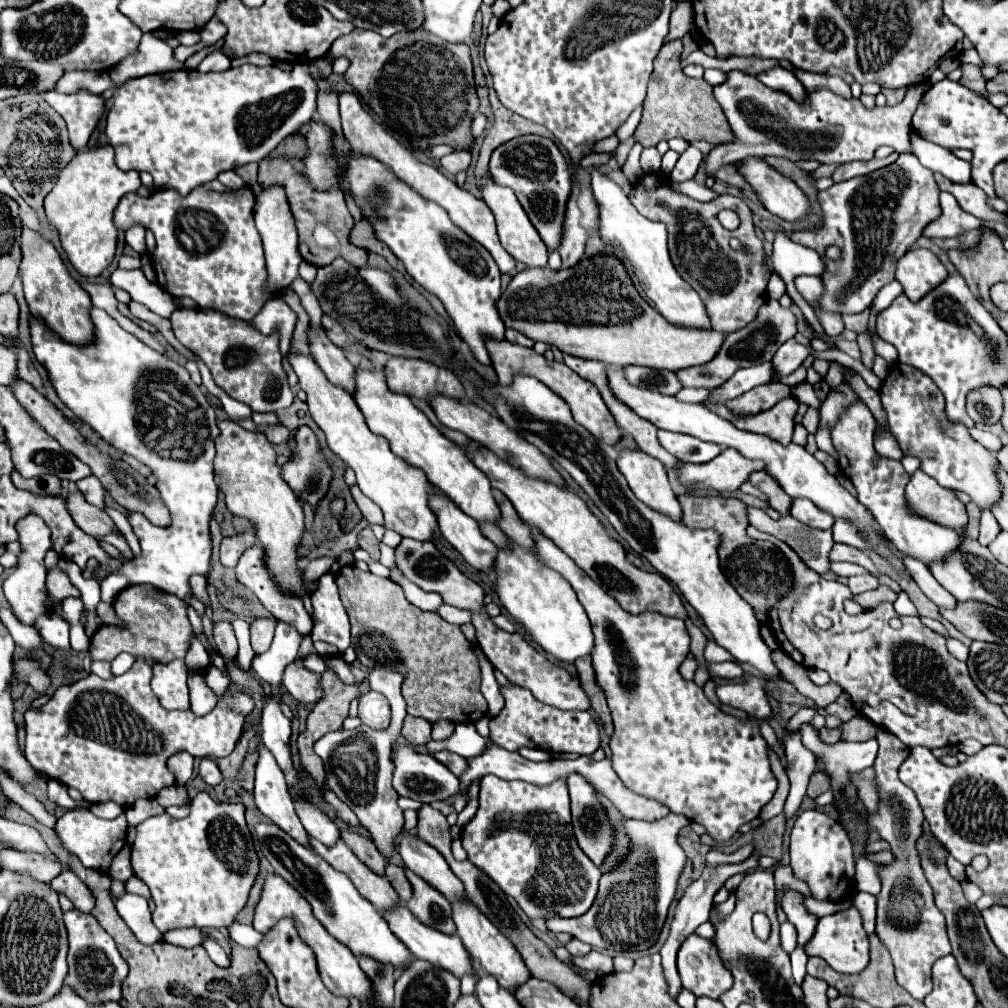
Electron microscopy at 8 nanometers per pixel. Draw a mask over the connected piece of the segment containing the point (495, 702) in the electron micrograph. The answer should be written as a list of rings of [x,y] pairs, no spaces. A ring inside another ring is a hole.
[[[475,648],[477,652],[477,658],[479,658],[479,664],[481,664],[481,676],[483,676],[483,682],[481,682],[481,692],[485,696],[485,700],[489,702],[489,716],[497,716],[499,708],[503,708],[503,696],[499,692],[499,684],[493,676],[493,668],[491,664],[483,658],[481,650]]]

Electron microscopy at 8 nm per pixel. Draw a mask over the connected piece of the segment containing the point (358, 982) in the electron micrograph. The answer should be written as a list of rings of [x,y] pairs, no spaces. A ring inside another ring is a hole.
[[[269,874],[265,878],[265,886],[263,886],[263,894],[261,900],[257,904],[255,910],[255,918],[253,918],[253,926],[257,932],[267,934],[281,918],[291,918],[295,922],[295,928],[301,936],[303,942],[309,944],[309,948],[315,952],[315,960],[317,960],[317,970],[321,974],[323,984],[335,994],[335,996],[343,996],[343,998],[351,998],[355,996],[359,1002],[369,1000],[369,1004],[373,1002],[375,990],[373,990],[373,982],[367,978],[367,974],[361,970],[359,960],[355,956],[351,956],[351,950],[343,948],[343,944],[339,944],[321,924],[319,920],[313,916],[309,902],[291,886],[287,884],[283,878],[279,878],[277,874]]]

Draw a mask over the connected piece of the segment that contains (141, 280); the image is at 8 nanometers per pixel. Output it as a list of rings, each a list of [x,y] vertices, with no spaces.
[[[117,268],[111,274],[111,284],[113,284],[113,288],[127,290],[135,302],[145,304],[149,310],[153,310],[155,314],[159,314],[163,318],[169,318],[171,312],[177,308],[173,304],[171,294],[167,294],[159,284],[149,282],[141,268],[137,268],[137,270]]]

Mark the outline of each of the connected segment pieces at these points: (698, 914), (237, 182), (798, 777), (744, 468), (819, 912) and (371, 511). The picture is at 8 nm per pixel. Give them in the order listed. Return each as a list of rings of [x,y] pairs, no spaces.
[[[753,852],[745,862],[739,862],[739,864],[725,864],[725,866],[719,866],[717,870],[705,868],[703,874],[701,874],[701,878],[695,880],[695,882],[687,888],[685,896],[679,900],[679,906],[677,906],[677,910],[675,910],[675,918],[673,918],[673,924],[671,924],[671,934],[669,934],[667,942],[665,942],[665,946],[661,948],[663,970],[665,970],[665,978],[667,978],[667,982],[669,982],[669,992],[671,992],[673,998],[675,998],[677,992],[681,990],[681,980],[679,980],[677,966],[675,966],[675,956],[677,956],[679,946],[683,944],[683,940],[685,940],[689,934],[695,932],[695,928],[697,928],[699,924],[703,924],[703,922],[709,920],[709,910],[711,910],[711,904],[713,904],[713,896],[715,896],[715,892],[725,884],[725,880],[727,880],[729,876],[737,874],[737,872],[751,872],[751,870],[755,870],[755,868],[757,868],[757,858],[759,858],[759,854]]]
[[[227,170],[227,172],[221,172],[219,176],[217,176],[217,180],[226,186],[227,188],[231,188],[231,190],[238,190],[245,186],[245,183],[233,170]]]
[[[799,734],[783,736],[783,744],[785,744],[785,756],[787,756],[787,776],[791,780],[791,790],[789,790],[783,814],[785,818],[791,818],[799,810],[801,800],[805,798],[807,784],[815,772],[817,762],[815,762],[815,756],[811,756],[811,752],[803,748]]]
[[[725,448],[707,464],[679,462],[679,468],[675,468],[681,484],[687,490],[715,488],[717,492],[737,490],[755,470],[763,470],[763,464],[743,458],[739,452],[735,452],[735,448]]]
[[[809,896],[803,898],[803,904],[805,904],[807,912],[813,914],[813,916],[817,916],[817,918],[823,918],[823,916],[827,916],[827,914],[833,914],[833,912],[839,912],[839,910],[847,910],[847,908],[849,908],[849,902],[847,902],[847,900],[831,904],[831,902],[815,902],[815,900],[809,898]]]
[[[357,484],[351,486],[351,494],[353,494],[353,500],[357,502],[361,514],[369,520],[369,524],[383,524],[383,514],[381,514],[381,508],[377,504],[373,504],[361,490]]]

